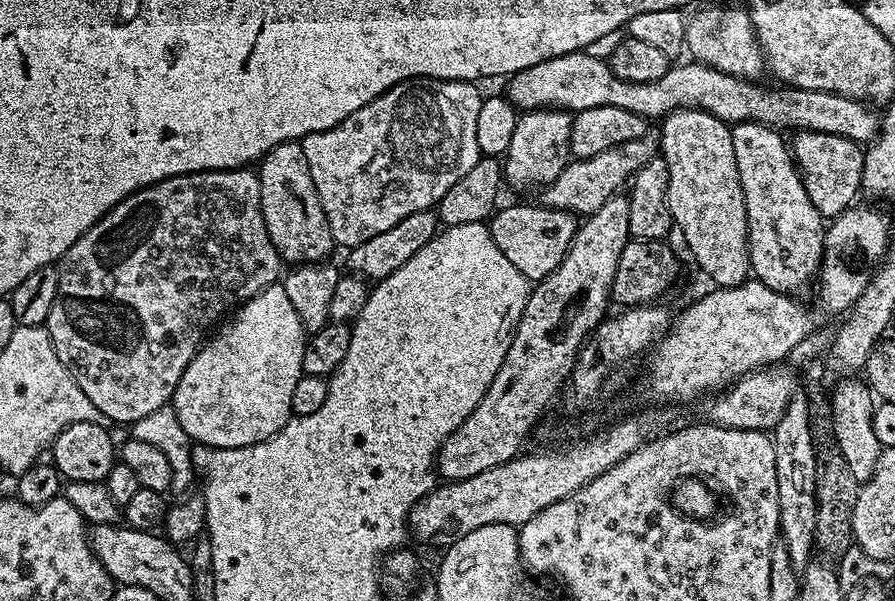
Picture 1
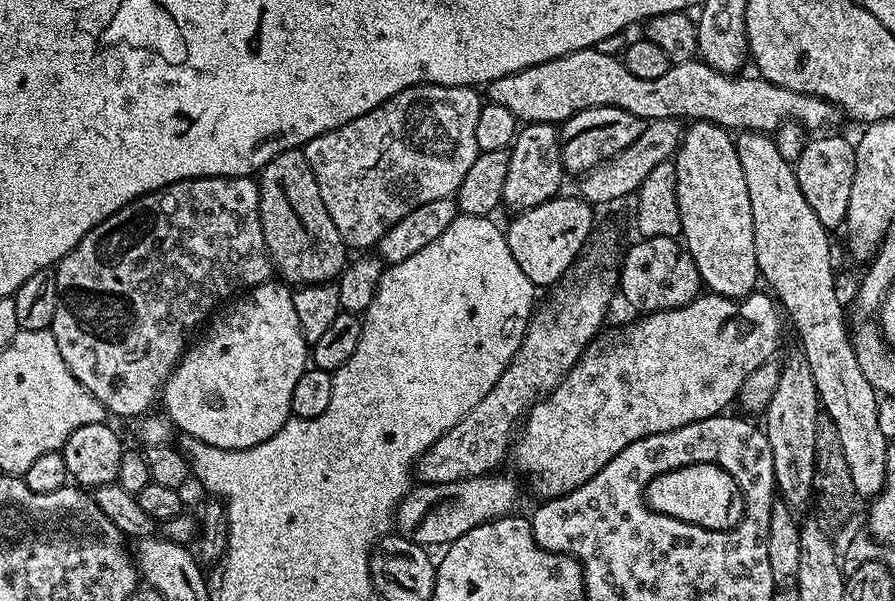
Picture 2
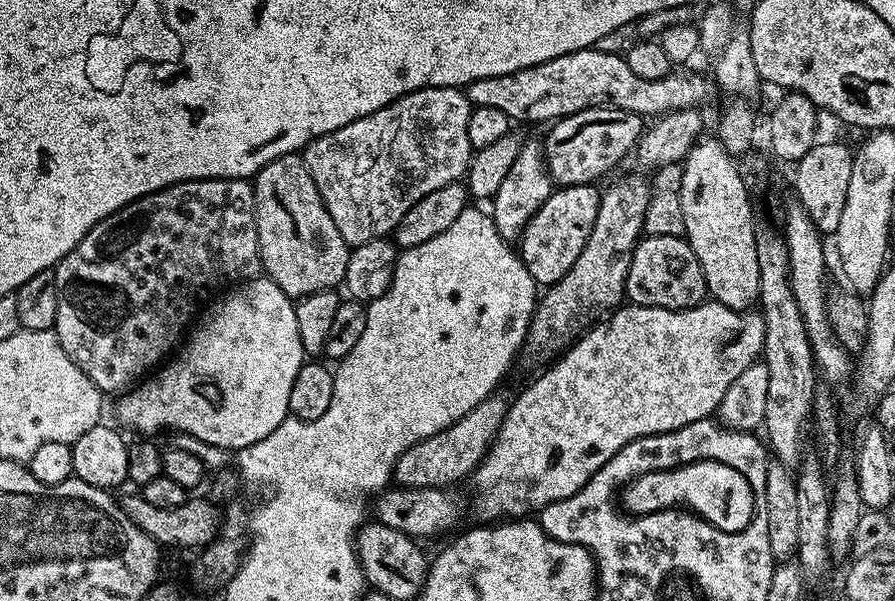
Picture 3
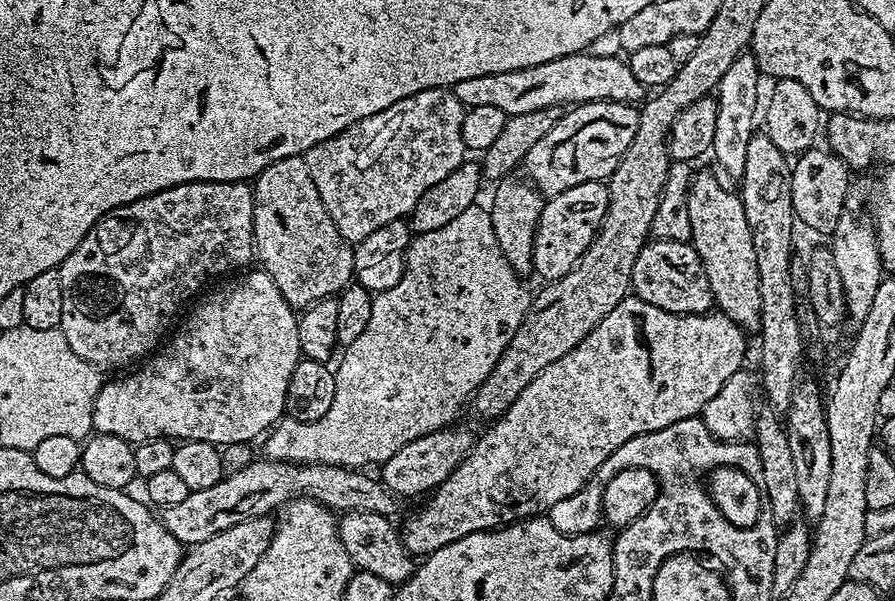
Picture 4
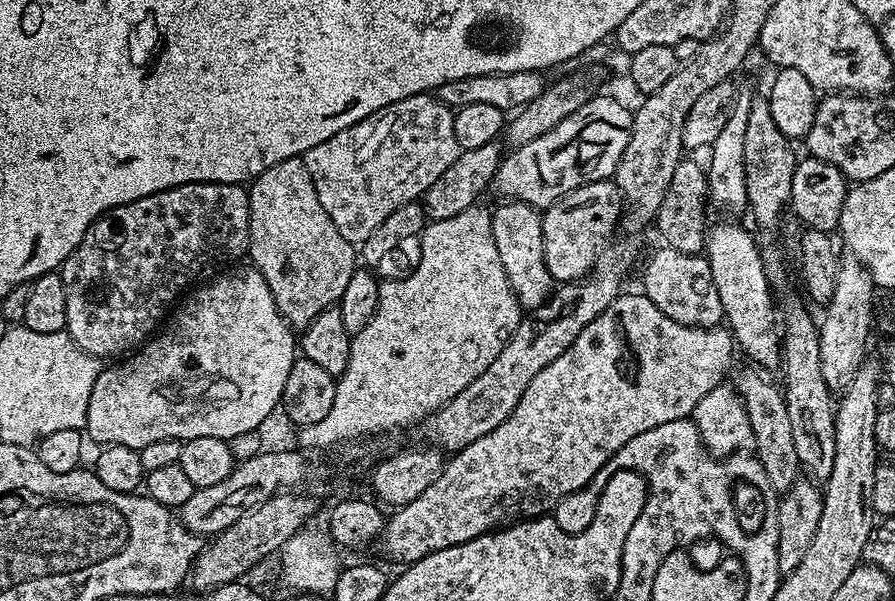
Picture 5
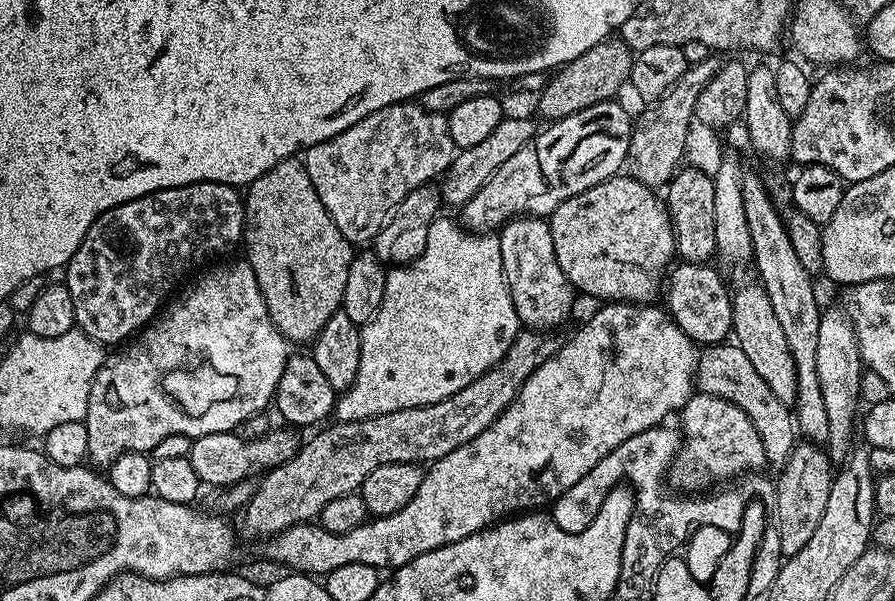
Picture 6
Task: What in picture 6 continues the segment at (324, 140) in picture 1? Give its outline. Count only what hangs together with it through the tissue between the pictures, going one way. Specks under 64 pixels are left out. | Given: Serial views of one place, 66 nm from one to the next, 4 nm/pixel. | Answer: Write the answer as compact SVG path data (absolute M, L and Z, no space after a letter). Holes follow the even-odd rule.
M405 102L403 104L391 104L390 106L386 106L366 118L354 122L354 126L342 130L342 134L334 134L334 138L310 146L303 153L302 159L306 166L306 174L310 174L310 182L314 182L314 190L318 190L318 198L322 198L322 206L330 214L334 226L338 226L338 230L342 230L344 237L346 237L353 246L364 246L360 244L366 243L367 240L368 243L375 241L376 235L380 233L381 226L387 222L393 210L400 205L402 198L406 198L406 194L410 194L410 190L414 190L423 184L432 184L437 178L443 176L444 171L450 166L450 162L457 151L456 144L450 138L450 126L448 125L448 117L445 113L431 112L430 110L421 108L419 103L416 102Z

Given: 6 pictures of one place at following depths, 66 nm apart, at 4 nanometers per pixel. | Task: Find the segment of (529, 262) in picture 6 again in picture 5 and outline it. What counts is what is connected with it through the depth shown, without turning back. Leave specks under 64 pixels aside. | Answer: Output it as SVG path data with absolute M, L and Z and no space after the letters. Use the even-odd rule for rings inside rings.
M505 199L497 208L491 209L492 233L494 246L498 249L498 259L502 262L502 270L506 270L506 278L510 282L510 290L516 295L521 309L540 308L553 295L554 281L550 270L544 265L542 254L542 222L541 209L531 208L521 200Z

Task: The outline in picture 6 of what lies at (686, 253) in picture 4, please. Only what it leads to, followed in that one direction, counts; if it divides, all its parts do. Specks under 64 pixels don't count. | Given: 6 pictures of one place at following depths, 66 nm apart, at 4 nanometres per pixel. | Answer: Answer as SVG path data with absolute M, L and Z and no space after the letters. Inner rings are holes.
M680 262L666 276L666 311L672 321L698 346L723 344L732 336L732 292L712 267L711 263Z

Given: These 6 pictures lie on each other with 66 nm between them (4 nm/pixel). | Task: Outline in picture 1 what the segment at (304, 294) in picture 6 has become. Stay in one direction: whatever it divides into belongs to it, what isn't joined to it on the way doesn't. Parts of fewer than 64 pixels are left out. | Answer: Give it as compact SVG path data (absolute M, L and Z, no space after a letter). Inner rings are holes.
M287 140L285 144L271 148L259 161L258 175L260 177L260 209L264 215L266 230L270 234L270 242L274 242L281 261L288 266L327 261L331 257L328 255L331 254L332 248L334 249L332 231L328 225L326 210L322 210L322 202L314 186L314 178L310 178L310 166L306 166L303 143Z

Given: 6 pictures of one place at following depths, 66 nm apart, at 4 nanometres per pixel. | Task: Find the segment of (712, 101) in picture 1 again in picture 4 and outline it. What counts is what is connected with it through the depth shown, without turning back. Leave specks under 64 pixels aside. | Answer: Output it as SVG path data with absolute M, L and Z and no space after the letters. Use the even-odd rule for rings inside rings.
M577 54L566 58L554 58L550 62L538 66L526 66L498 74L478 74L478 78L462 78L462 82L452 85L452 93L458 98L458 102L464 104L465 109L474 106L495 106L498 110L505 112L507 116L530 114L534 110L546 110L547 108L588 104L591 100L613 100L619 104L636 106L645 99L645 86L642 82L638 82L638 78L634 78L634 74L630 74L627 59L621 58L619 55L616 55L617 57L592 55Z

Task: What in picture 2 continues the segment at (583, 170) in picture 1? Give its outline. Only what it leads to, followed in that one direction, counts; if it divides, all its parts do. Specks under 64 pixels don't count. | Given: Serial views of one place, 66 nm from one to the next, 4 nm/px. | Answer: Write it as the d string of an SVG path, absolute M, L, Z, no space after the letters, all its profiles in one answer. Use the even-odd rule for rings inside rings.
M679 120L647 121L642 134L638 134L638 138L634 138L634 142L626 146L626 150L614 154L599 164L597 168L591 168L579 177L579 195L593 206L612 204L615 200L622 199L623 196L631 197L642 186L646 174L650 174L650 170L658 166L658 162L666 162L675 157L676 150L680 146L681 135L682 124Z

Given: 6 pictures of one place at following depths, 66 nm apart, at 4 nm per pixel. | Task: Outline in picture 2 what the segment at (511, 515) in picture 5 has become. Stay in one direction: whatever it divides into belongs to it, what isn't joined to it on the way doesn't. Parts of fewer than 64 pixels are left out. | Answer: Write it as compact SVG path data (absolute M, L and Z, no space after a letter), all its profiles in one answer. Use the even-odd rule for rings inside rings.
M757 290L751 296L744 296L738 301L715 294L701 294L681 308L667 308L664 312L650 312L641 315L636 318L640 320L626 325L621 332L616 332L613 336L607 336L607 334L597 336L589 344L588 349L582 353L580 361L562 378L562 382L558 387L548 393L547 396L537 400L528 409L526 419L515 437L514 456L516 452L516 464L528 475L528 480L532 483L533 490L540 495L540 498L565 496L568 492L573 492L575 488L582 486L590 478L594 478L594 474L598 474L598 470L602 470L602 466L606 466L606 462L610 462L610 458L614 458L619 452L626 450L626 446L638 442L644 436L653 436L654 434L669 432L670 430L678 430L690 422L698 422L702 418L721 415L727 409L724 407L727 406L728 400L720 395L723 392L730 391L731 388L732 391L733 389L739 390L742 382L746 382L748 375L754 370L758 370L758 366L762 366L766 361L773 359L777 355L775 352L776 347L780 344L780 316L782 320L782 312L778 307L777 301L767 291L764 291L765 293L763 291Z

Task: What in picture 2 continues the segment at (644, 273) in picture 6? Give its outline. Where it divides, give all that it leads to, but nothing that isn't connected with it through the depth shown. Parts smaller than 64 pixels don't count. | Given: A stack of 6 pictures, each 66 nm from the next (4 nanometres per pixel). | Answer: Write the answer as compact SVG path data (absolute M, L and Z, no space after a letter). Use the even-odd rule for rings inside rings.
M558 194L553 200L513 215L513 220L506 224L508 245L510 254L514 254L514 262L518 262L522 274L526 274L526 278L530 278L530 282L540 290L559 285L590 240L588 223L592 220L593 205L579 195L564 195Z

